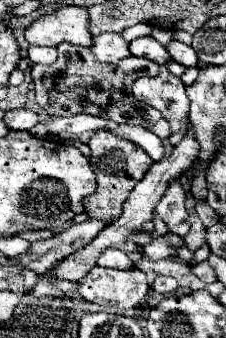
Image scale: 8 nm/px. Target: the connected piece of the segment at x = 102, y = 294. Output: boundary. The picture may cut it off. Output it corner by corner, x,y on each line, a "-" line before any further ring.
93,267
81,281
77,281
77,291
85,301
125,311
143,303
149,293
149,283
139,269
115,271

